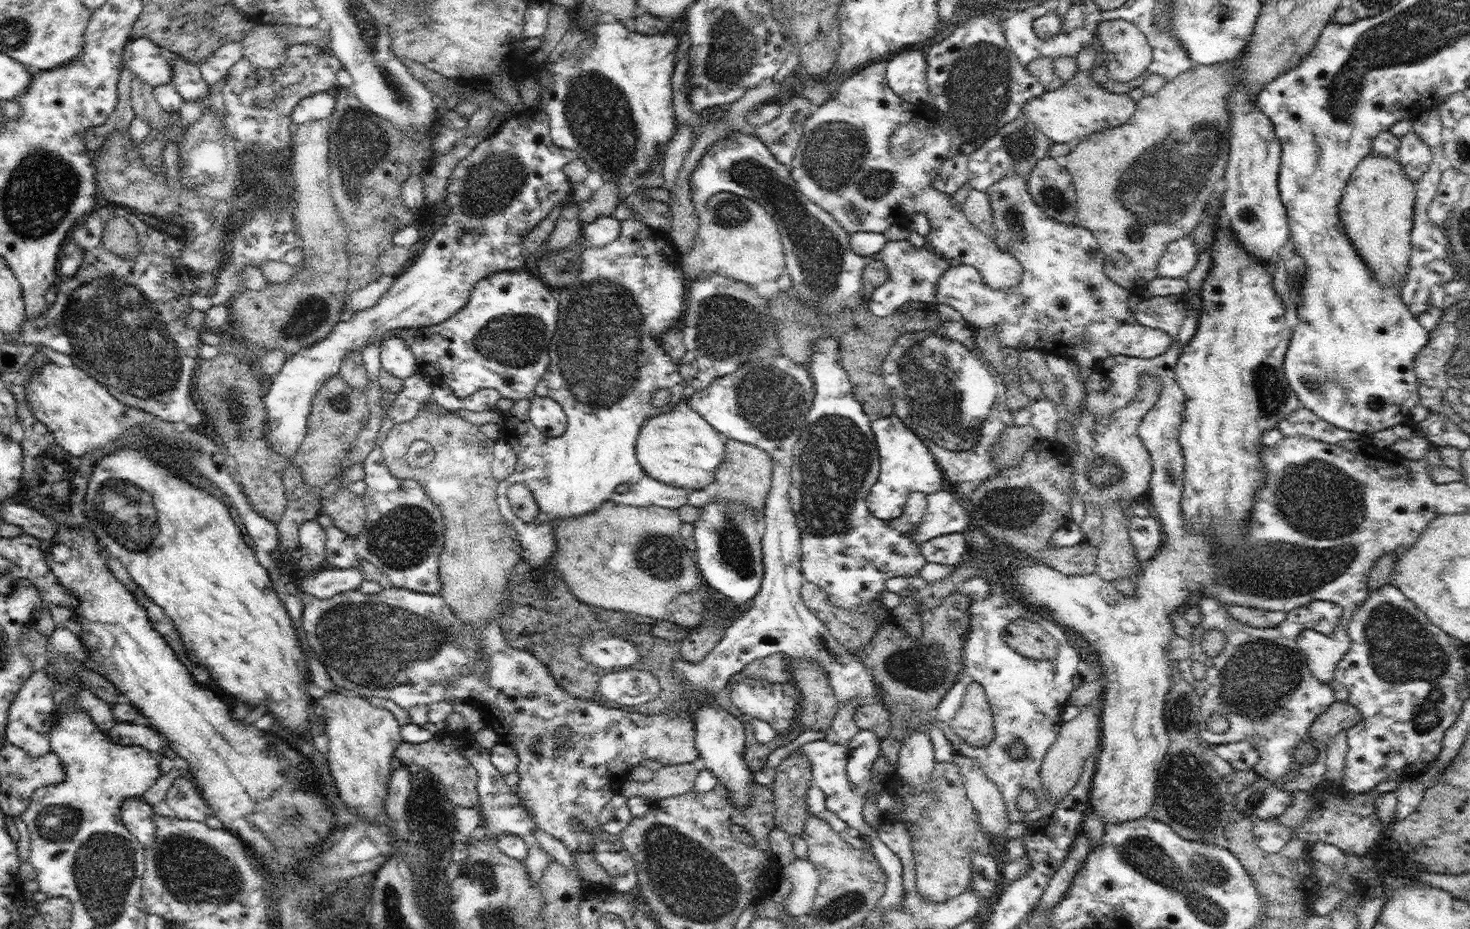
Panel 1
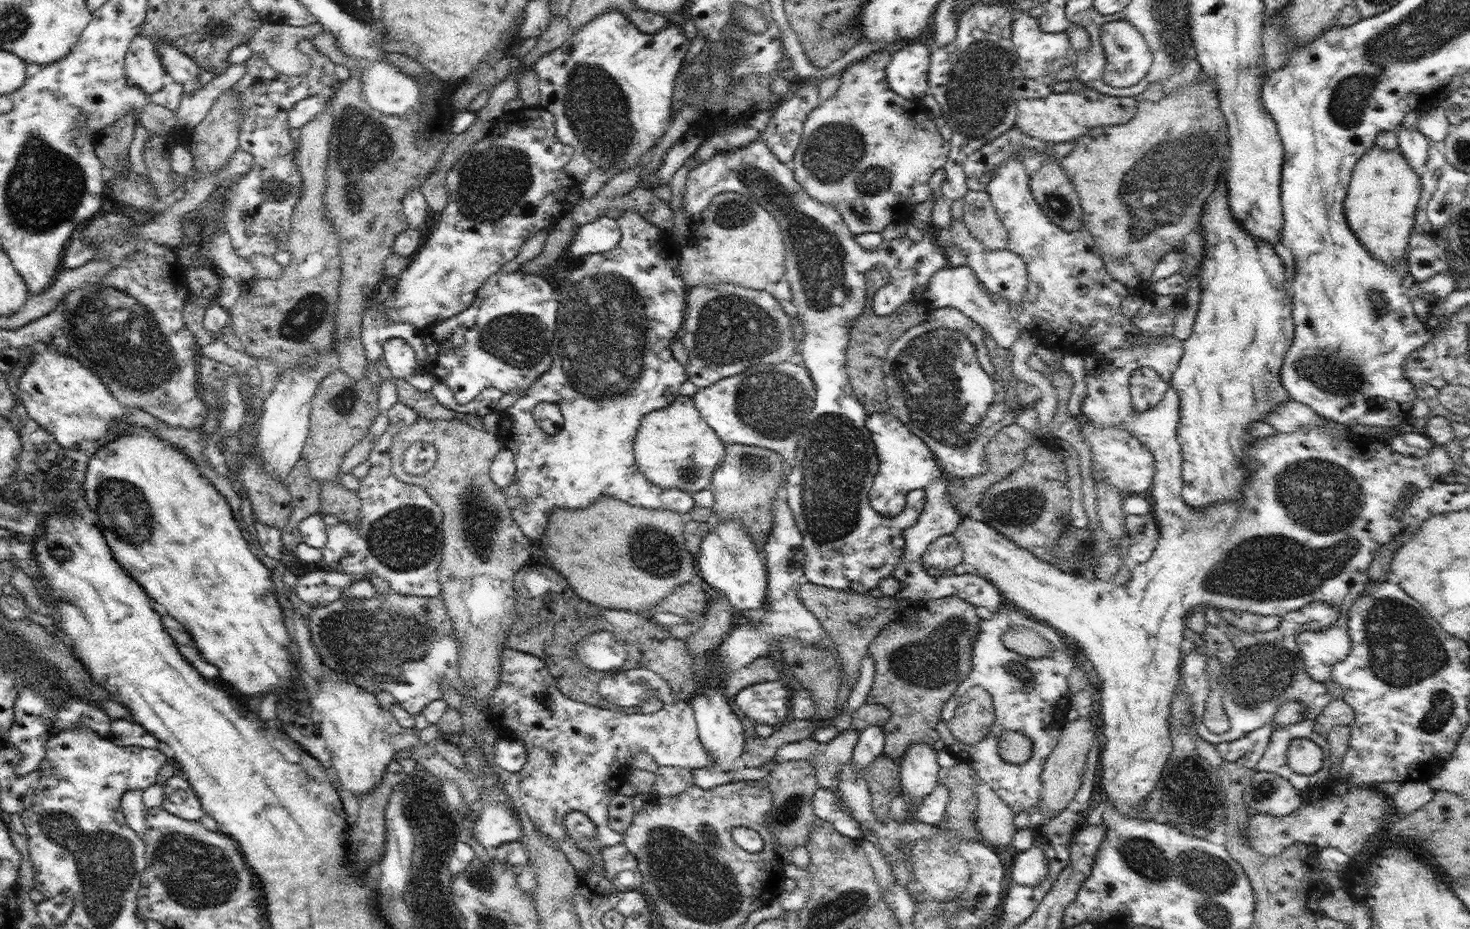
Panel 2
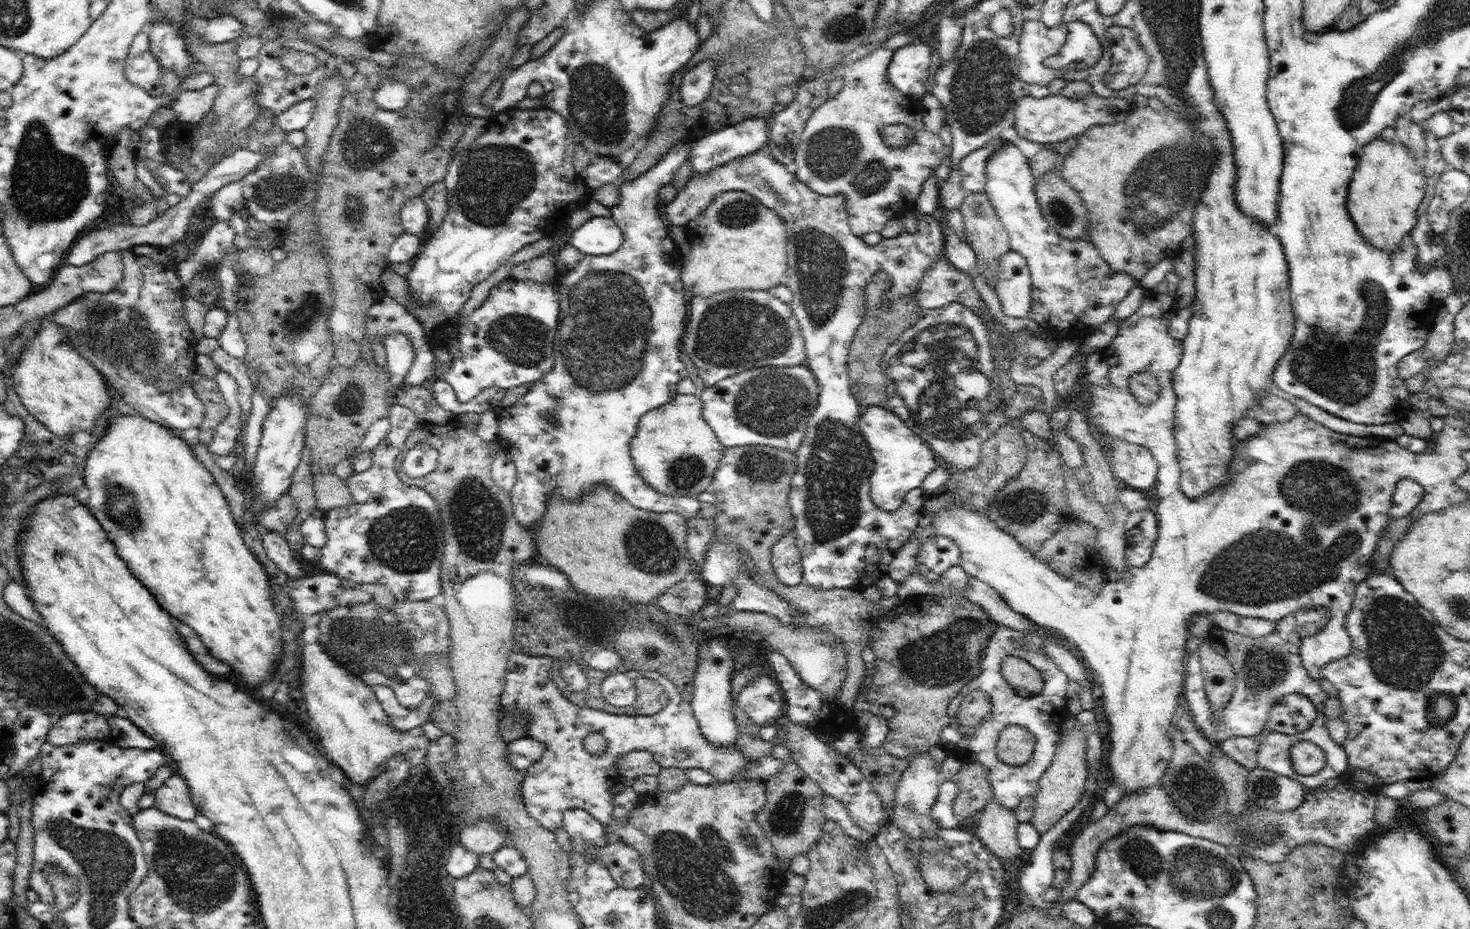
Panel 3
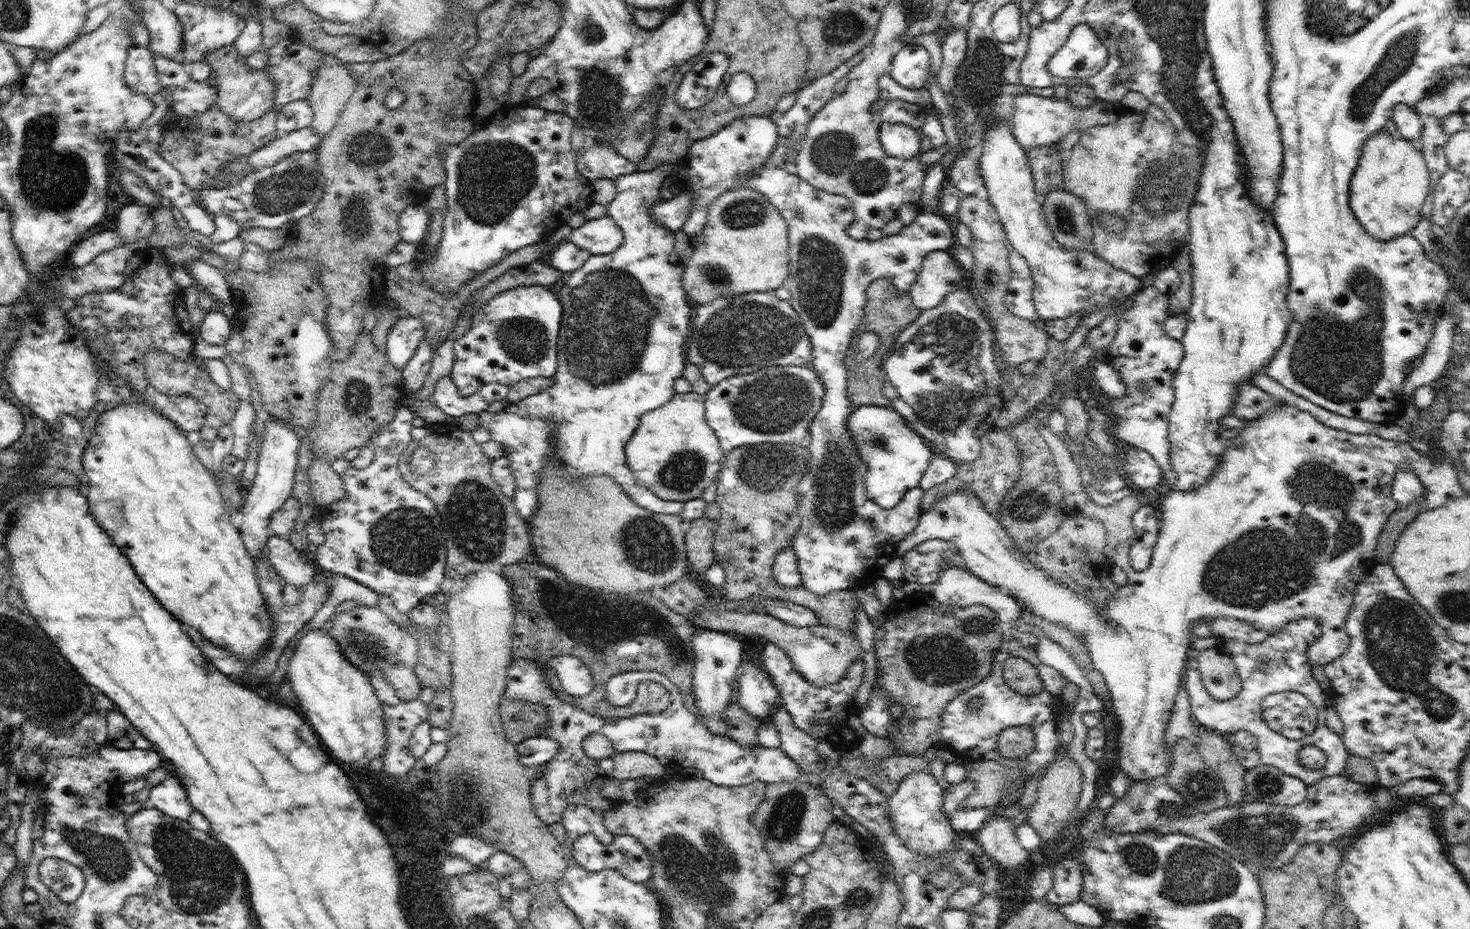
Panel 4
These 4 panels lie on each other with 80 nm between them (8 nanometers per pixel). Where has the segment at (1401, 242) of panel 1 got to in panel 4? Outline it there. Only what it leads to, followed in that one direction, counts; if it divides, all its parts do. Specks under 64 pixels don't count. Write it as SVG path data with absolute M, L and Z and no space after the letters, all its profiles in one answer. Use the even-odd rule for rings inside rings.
M1386 128L1372 134L1364 143L1361 158L1349 182L1349 205L1360 224L1375 239L1392 240L1410 234L1421 217L1421 208L1428 196L1430 175L1422 151L1416 143L1402 135L1391 135Z

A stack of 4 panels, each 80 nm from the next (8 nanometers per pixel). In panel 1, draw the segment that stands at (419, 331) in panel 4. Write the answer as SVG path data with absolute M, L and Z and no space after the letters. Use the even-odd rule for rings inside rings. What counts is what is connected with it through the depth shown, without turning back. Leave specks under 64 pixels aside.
M400 336L388 337L381 342L381 367L402 380L418 371L412 349Z

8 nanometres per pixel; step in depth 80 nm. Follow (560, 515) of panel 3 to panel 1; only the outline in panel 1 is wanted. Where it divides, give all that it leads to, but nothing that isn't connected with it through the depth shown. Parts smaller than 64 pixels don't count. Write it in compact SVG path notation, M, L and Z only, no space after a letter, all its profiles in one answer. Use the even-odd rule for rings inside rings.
M604 502L596 512L580 518L560 520L554 526L554 538L558 550L554 564L568 582L572 594L586 604L632 612L633 615L649 616L657 620L669 620L668 603L680 592L696 591L705 586L702 574L697 568L694 554L686 548L680 534L682 526L678 509L664 507L638 507Z

